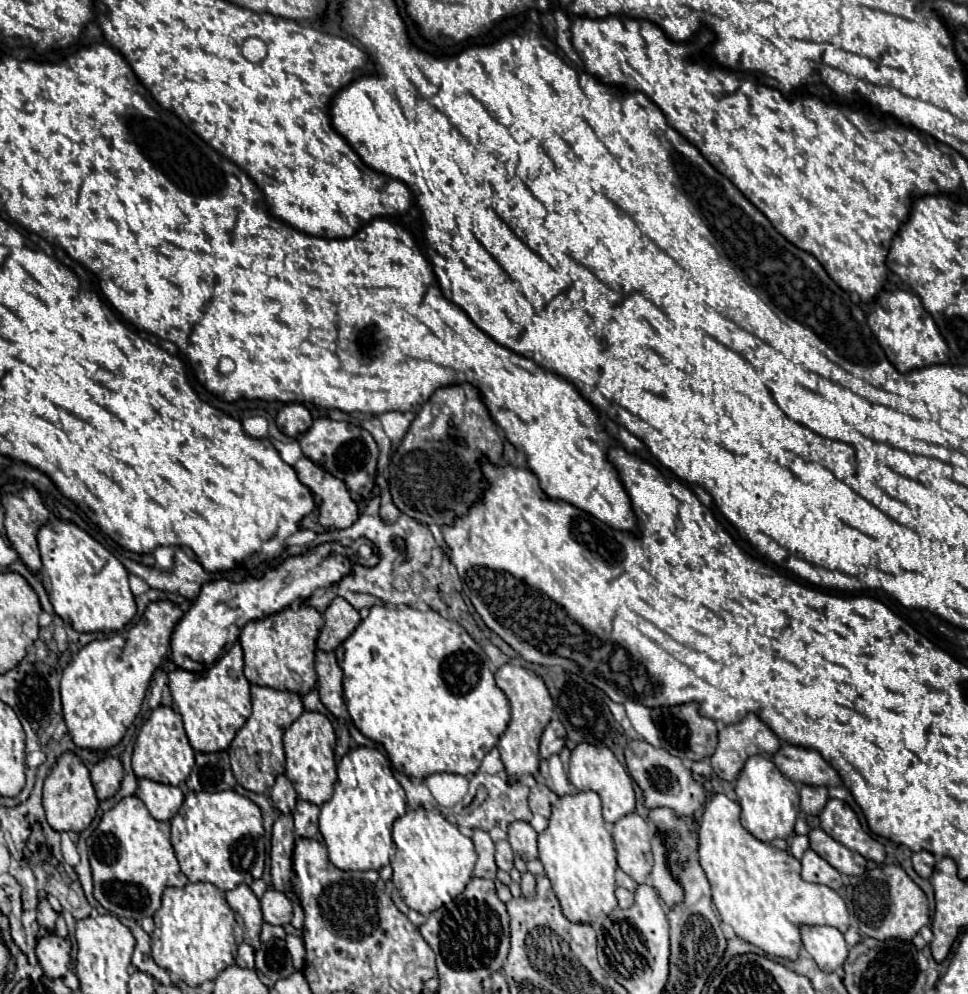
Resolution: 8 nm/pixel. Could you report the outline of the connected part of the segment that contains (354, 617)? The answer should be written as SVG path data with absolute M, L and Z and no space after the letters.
M335 597L333 603L323 613L325 625L321 629L321 635L317 639L317 647L321 651L335 651L361 623L359 611L355 611L345 599Z

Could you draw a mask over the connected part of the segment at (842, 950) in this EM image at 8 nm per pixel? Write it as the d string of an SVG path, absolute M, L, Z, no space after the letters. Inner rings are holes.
M799 925L803 949L815 959L821 971L833 973L839 969L847 959L847 945L843 933L835 927L809 927Z

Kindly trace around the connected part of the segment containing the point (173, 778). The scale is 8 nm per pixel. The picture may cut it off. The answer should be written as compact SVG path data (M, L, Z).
M157 707L147 723L141 727L133 751L133 773L137 779L151 779L155 783L181 785L187 781L191 767L195 765L195 751L183 729L181 715L171 707Z

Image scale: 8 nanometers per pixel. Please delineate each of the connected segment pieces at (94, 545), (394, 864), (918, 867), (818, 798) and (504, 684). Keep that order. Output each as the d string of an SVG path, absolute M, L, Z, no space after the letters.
M47 523L39 535L41 551L41 583L49 595L55 613L65 625L79 633L117 631L123 629L137 613L135 597L129 589L129 573L103 545L79 529L75 523Z
M415 809L393 823L393 841L397 853L391 858L392 882L409 909L429 915L431 911L453 901L473 877L477 853L473 841L465 837L457 825L449 823L439 811Z
M917 851L917 853L913 853L911 859L913 859L913 869L915 869L921 877L929 879L931 873L933 873L933 865L935 865L933 853L929 853L929 851Z
M801 785L799 795L801 795L801 809L807 815L819 815L829 799L827 787L813 787L813 785Z
M509 663L503 665L495 673L495 681L497 681L497 687L507 695L509 705L511 705L511 723L497 743L501 761L505 765L507 783L517 783L523 779L523 775L537 777L539 759L541 759L539 757L539 741L541 741L541 735L553 715L553 701L549 697L549 691L537 675L527 673L523 667L515 667Z

